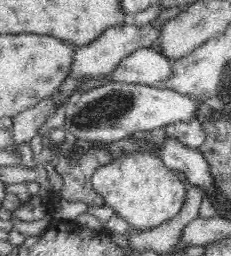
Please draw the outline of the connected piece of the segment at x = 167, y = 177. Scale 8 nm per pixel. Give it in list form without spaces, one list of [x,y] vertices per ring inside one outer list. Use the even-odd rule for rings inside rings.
[[[137,151],[113,159],[98,167],[92,176],[92,187],[115,214],[122,217],[135,230],[152,230],[175,217],[186,199],[185,185],[169,169],[159,155],[151,151]]]

